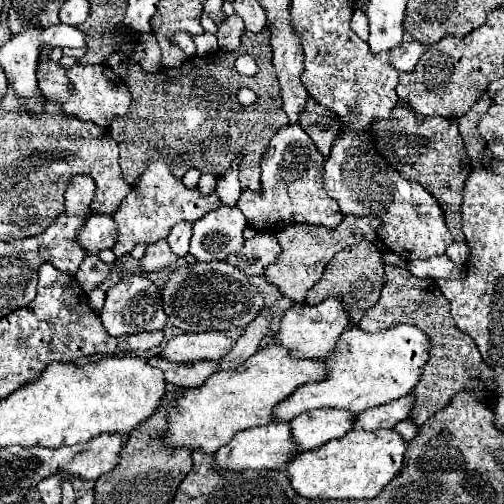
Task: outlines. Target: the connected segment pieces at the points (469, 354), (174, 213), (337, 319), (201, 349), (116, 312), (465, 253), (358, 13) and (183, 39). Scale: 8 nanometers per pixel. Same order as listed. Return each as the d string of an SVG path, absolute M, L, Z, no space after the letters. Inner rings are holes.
M400 268L400 282L386 280L380 300L370 310L366 310L358 322L362 330L370 330L370 332L390 328L396 324L418 326L432 342L430 360L424 368L424 374L418 386L412 392L416 396L416 402L414 402L410 418L418 426L422 426L438 410L446 408L450 400L454 398L454 394L458 394L460 390L474 390L474 394L486 402L496 396L492 368L484 364L474 340L466 336L464 332L460 332L458 326L454 324L454 318L450 316L450 304L442 296L442 292L438 292L438 284L434 280L416 278L406 268ZM484 384L486 384L486 390L484 390Z
M152 158L146 172L140 176L138 186L130 190L130 196L126 196L114 214L114 220L118 224L118 240L112 252L120 258L124 254L130 254L136 244L150 244L158 242L158 238L168 238L172 226L178 222L194 222L202 218L206 212L216 210L222 206L222 200L216 192L202 194L198 188L186 188L182 180L174 178L168 170L162 168L160 158Z
M328 298L316 306L308 304L294 304L288 308L282 316L280 330L276 332L274 342L280 346L286 346L294 356L308 356L308 358L326 358L330 352L334 352L336 342L340 340L342 332L350 328L350 316L344 310L342 302L336 298Z
M240 328L224 332L202 332L202 334L180 334L172 338L160 356L170 362L196 362L196 360L220 360L230 352L234 340L242 336Z
M126 276L106 292L106 304L102 308L100 320L110 336L126 336L126 334L140 334L140 332L152 332L162 330L166 324L166 316L162 310L160 290L142 276Z
M453 242L445 252L446 256L456 264L466 264L470 255L470 249L466 242Z
M354 8L354 16L352 16L350 26L362 40L368 40L368 20L366 20L366 14L362 12L362 8Z
M178 32L178 34L170 36L170 42L172 42L174 46L180 46L186 56L194 56L194 52L196 52L196 46L194 46L194 42L192 42L192 36L186 34L186 32Z

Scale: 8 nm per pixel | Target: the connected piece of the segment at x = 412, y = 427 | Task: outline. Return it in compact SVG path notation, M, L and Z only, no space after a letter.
M404 420L404 422L398 422L394 430L396 430L396 432L400 432L400 434L406 438L406 442L414 440L414 436L418 434L418 426L416 426L412 420Z

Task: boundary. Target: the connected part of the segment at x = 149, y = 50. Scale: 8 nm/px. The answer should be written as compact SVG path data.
M142 34L140 42L144 46L144 58L138 64L144 68L144 72L160 70L160 48L158 48L158 42L154 40L154 36L152 34Z

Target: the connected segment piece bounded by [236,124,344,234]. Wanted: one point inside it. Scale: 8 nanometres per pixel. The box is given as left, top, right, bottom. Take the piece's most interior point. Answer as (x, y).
(291, 187)

